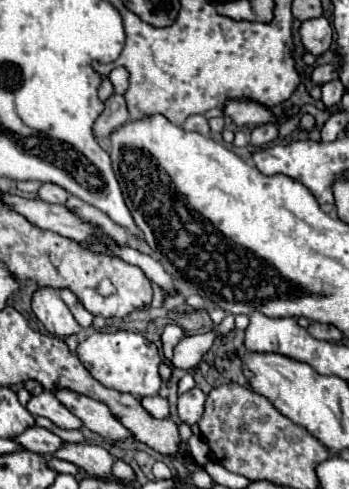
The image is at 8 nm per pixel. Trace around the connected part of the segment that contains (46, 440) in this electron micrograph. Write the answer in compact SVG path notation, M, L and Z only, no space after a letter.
M30 427L20 437L16 437L16 441L24 445L28 451L42 455L52 455L54 449L62 445L62 439L44 427Z

